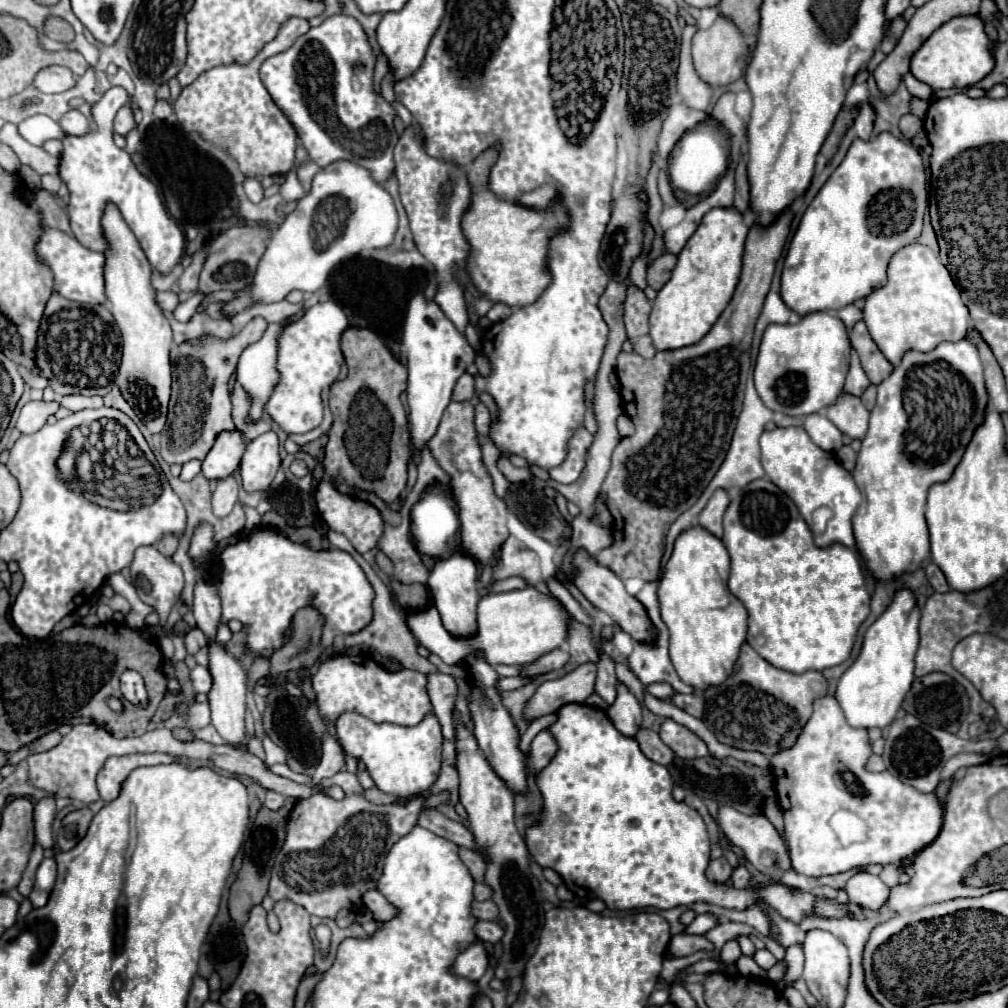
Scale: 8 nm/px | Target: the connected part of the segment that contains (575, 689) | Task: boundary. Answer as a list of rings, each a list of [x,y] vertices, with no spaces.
[[[583,663],[563,679],[541,683],[525,707],[525,717],[537,719],[541,715],[557,711],[565,703],[583,703],[593,693],[595,673],[595,663]]]

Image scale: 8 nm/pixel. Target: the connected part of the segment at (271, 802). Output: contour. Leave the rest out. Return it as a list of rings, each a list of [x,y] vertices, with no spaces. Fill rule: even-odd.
[[[267,791],[263,803],[265,803],[265,807],[269,807],[269,809],[281,809],[283,801],[285,801],[285,795],[281,795],[281,793],[277,793],[277,791]]]

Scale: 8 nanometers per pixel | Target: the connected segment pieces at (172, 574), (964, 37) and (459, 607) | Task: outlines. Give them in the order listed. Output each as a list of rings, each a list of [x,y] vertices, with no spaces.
[[[151,545],[139,547],[131,563],[131,579],[141,601],[153,607],[165,621],[183,589],[181,567]]]
[[[977,15],[953,17],[943,23],[911,57],[911,73],[931,89],[963,89],[979,83],[995,67],[991,41]]]
[[[453,553],[451,557],[437,561],[437,565],[433,567],[429,575],[427,587],[431,591],[433,605],[441,615],[443,627],[453,637],[473,637],[477,633],[477,603],[479,603],[475,561],[463,553]]]

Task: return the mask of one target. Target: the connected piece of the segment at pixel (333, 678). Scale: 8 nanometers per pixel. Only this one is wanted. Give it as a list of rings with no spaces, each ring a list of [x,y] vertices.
[[[355,655],[355,657],[331,657],[321,663],[319,671],[313,675],[313,689],[317,695],[317,707],[321,717],[327,723],[335,723],[341,711],[357,711],[375,723],[401,723],[401,725],[417,725],[425,713],[433,711],[427,689],[425,675],[401,669],[399,673],[391,673],[383,669],[371,655]]]

